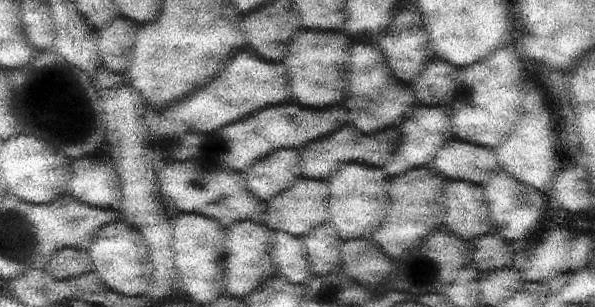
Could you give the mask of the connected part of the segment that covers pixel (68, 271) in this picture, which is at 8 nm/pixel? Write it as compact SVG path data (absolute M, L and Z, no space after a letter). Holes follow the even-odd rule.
M61 248L50 260L50 272L55 279L63 280L74 278L82 273L91 272L92 257L88 251L76 248ZM58 260L58 262L56 262Z

